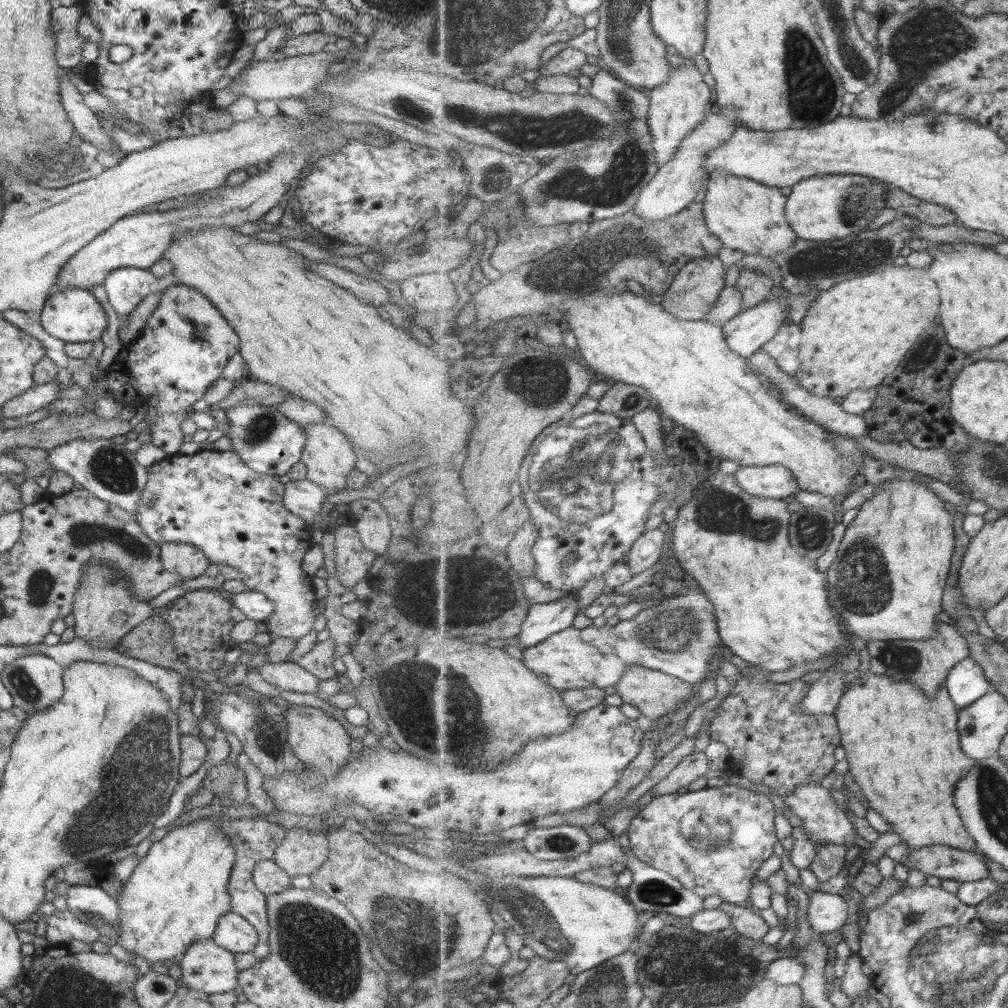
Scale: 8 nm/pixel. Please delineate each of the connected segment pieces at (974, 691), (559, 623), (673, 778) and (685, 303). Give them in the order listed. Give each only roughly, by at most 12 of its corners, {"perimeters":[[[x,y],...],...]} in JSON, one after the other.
{"perimeters":[[[973,657],[958,662],[945,683],[959,709],[993,688]],[[579,591],[533,604],[521,633],[521,650],[573,627]],[[704,752],[686,756],[657,786],[652,796],[673,794],[707,774]],[[699,257],[679,271],[661,305],[681,320],[706,320],[727,266]]]}

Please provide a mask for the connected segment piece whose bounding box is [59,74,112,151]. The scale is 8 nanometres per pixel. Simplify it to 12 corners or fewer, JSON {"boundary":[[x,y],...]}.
{"boundary":[[60,78],[65,114],[81,140],[98,151],[112,150],[108,132],[82,95]]}

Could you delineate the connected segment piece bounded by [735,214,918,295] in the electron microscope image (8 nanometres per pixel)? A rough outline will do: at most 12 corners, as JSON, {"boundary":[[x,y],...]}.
{"boundary":[[918,218],[837,240],[799,237],[738,270],[769,275],[787,294],[819,292],[893,266]]}

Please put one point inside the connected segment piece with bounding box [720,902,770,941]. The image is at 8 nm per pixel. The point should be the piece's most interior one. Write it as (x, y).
(751, 924)

